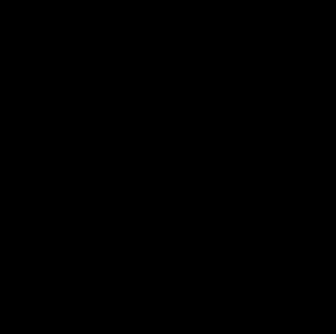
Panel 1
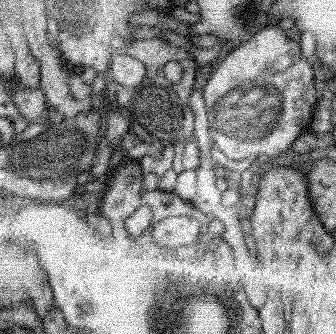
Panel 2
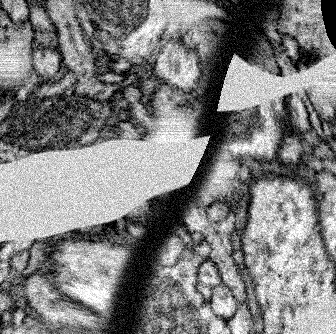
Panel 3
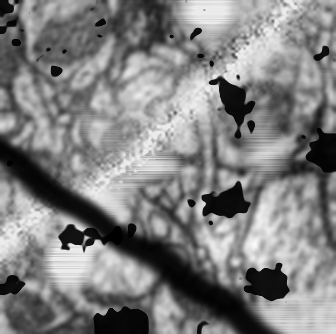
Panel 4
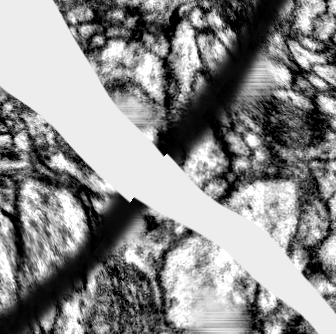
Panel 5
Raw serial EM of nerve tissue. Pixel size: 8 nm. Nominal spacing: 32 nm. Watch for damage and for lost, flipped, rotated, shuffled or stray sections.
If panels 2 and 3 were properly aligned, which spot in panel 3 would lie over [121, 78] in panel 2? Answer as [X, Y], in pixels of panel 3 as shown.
[170, 79]

